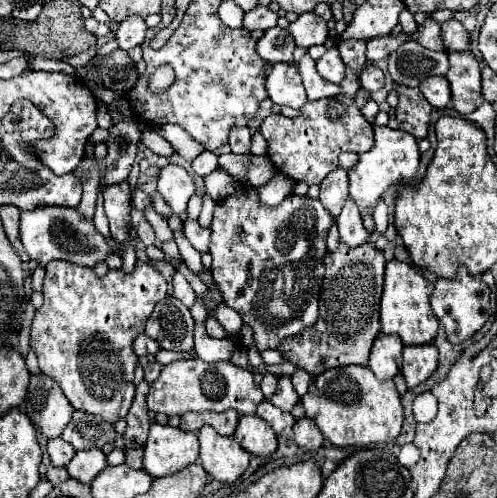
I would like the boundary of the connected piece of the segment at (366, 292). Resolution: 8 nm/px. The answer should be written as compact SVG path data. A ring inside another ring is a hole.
M368 242L356 248L340 244L336 252L324 258L326 274L320 292L320 316L314 326L282 342L280 350L288 356L290 362L298 364L314 376L336 366L368 364L372 342L380 332L380 296L384 282L384 264L384 254Z

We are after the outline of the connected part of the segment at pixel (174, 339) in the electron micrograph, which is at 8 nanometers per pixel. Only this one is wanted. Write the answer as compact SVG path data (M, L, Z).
M168 296L152 310L146 322L146 334L164 350L190 352L194 348L194 320L178 298Z

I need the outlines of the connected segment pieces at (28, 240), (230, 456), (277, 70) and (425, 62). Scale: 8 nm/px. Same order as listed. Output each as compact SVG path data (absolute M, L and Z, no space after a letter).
M44 206L38 210L22 212L20 214L20 240L28 256L36 260L40 266L46 266L52 260L68 260L72 264L92 268L96 262L104 260L106 254L112 250L104 242L104 236L94 228L94 224L82 218L74 208Z
M212 426L198 432L200 464L210 478L218 482L234 482L248 468L250 454L238 444L234 436L220 436Z
M274 64L266 78L266 90L274 104L300 110L308 100L296 64Z
M408 40L394 54L388 56L388 72L396 84L418 86L428 76L444 76L448 72L448 54L446 50L428 50L422 48L418 42Z

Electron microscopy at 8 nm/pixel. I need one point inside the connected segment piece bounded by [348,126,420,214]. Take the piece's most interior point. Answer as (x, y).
(394, 158)

